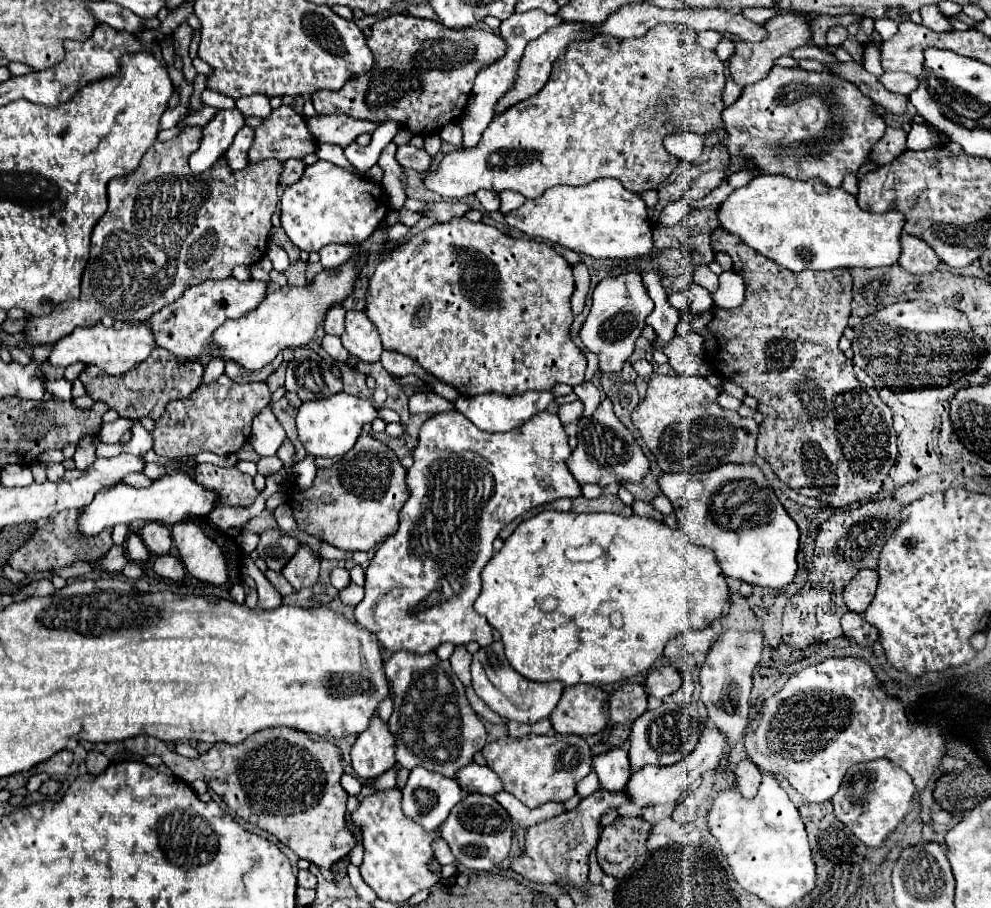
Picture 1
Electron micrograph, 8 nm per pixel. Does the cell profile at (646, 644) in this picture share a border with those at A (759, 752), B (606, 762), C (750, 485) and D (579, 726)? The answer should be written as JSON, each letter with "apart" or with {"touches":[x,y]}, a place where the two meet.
{"A":"apart","B":"apart","C":{"touches":[704,546]},"D":{"touches":[582,683]}}

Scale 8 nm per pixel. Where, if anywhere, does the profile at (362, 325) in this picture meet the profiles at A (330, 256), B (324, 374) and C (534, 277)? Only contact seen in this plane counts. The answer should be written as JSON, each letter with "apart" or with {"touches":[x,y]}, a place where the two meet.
{"A":"apart","B":"apart","C":{"touches":[376,328]}}

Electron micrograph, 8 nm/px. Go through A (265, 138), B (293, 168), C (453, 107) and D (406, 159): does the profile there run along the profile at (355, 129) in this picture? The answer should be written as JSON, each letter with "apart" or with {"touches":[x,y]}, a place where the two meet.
{"A":{"touches":[310,130]},"B":"apart","C":{"touches":[349,116]},"D":"apart"}

